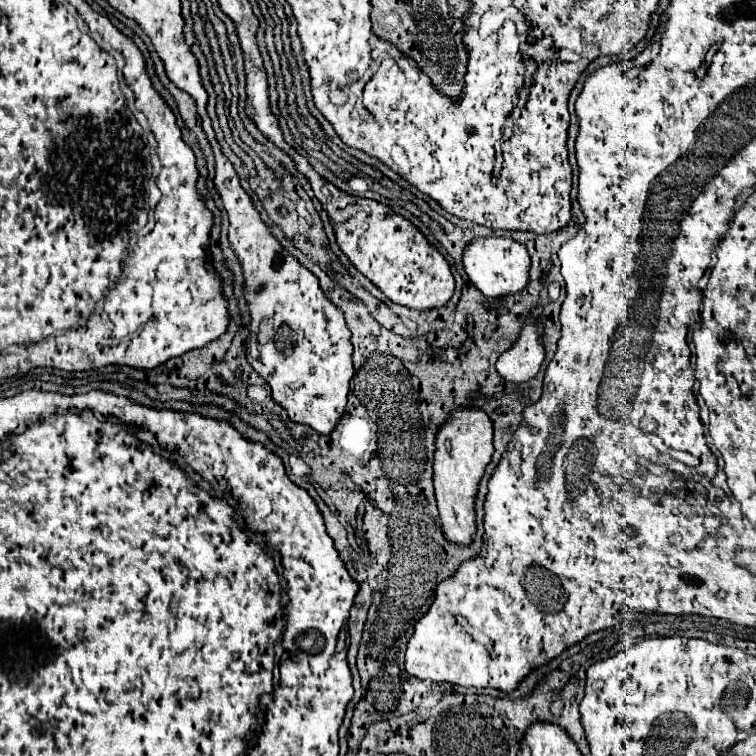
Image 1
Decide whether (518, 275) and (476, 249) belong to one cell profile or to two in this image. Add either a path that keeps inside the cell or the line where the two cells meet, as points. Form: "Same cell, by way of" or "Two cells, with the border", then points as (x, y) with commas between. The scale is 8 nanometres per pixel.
Same cell, by way of (496, 266)

